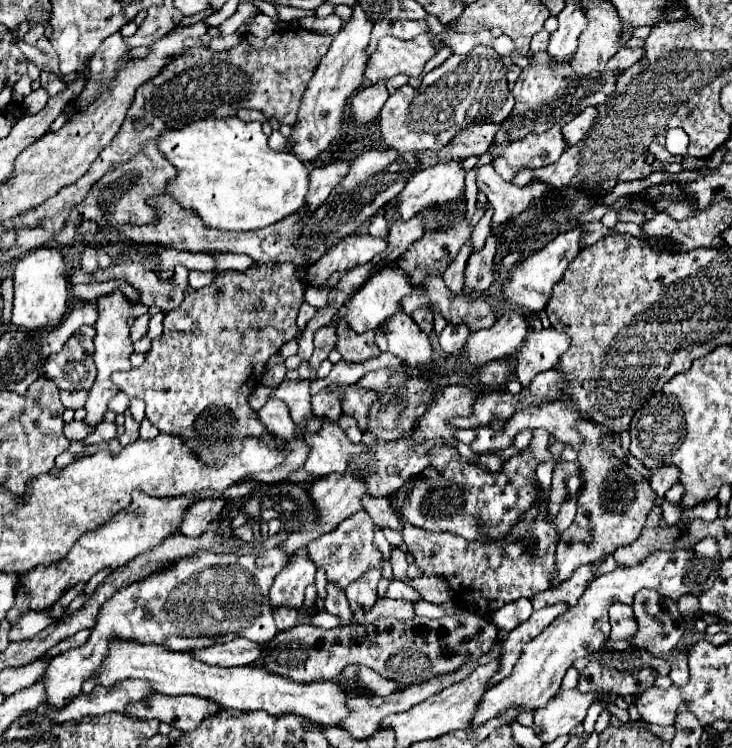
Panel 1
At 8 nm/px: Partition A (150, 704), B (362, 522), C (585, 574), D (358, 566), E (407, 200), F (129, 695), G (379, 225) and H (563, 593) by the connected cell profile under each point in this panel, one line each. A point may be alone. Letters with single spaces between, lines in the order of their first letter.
A
B D
C H
E
F
G

